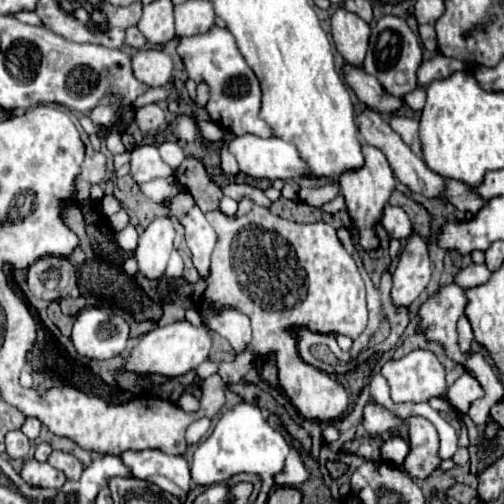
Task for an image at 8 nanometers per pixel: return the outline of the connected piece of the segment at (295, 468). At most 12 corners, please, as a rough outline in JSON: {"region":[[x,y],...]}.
{"region":[[291,449],[277,485],[301,485],[309,469],[299,449]]}

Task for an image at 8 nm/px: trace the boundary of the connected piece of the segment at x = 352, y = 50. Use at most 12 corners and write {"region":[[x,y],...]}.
{"region":[[345,7],[331,17],[331,35],[347,63],[361,67],[369,25]]}

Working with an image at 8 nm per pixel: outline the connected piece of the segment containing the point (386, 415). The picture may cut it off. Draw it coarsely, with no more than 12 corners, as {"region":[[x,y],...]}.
{"region":[[368,402],[362,414],[371,436],[392,431],[400,417],[383,406]]}

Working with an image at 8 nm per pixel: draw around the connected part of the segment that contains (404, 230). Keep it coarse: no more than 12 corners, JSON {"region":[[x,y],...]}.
{"region":[[383,207],[383,229],[399,241],[411,233],[401,207]]}

